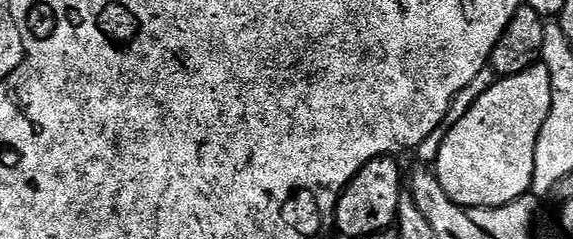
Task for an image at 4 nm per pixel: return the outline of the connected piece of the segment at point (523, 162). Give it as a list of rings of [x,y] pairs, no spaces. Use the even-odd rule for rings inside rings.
[[[537,64],[509,78],[500,78],[458,124],[449,126],[434,169],[446,176],[450,200],[465,208],[501,206],[529,193],[534,176],[534,152],[542,124],[550,116],[551,103],[550,72],[543,64]]]

